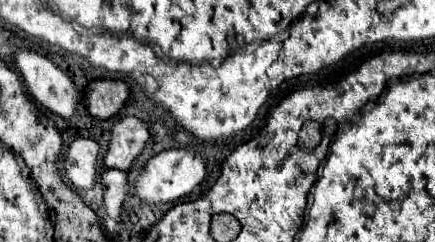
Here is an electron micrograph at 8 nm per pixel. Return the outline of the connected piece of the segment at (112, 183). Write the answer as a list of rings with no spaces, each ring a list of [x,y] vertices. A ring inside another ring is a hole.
[[[105,170],[101,176],[101,184],[105,186],[105,212],[109,218],[121,222],[121,210],[129,194],[127,172],[123,170]]]

